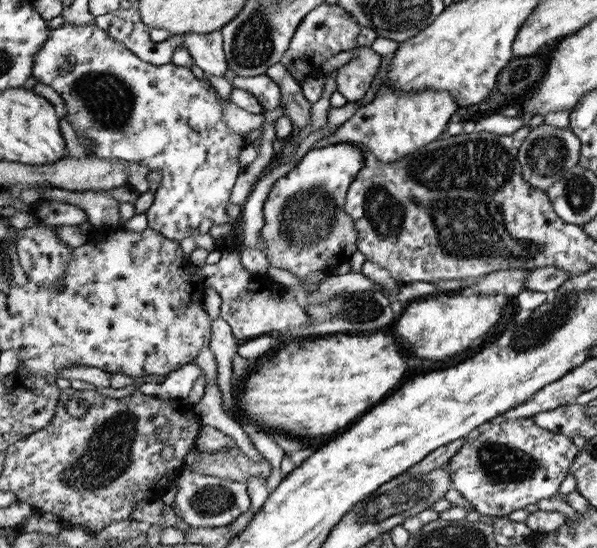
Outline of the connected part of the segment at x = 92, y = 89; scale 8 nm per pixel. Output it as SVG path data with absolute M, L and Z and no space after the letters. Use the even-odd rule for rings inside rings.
M63 24L59 28L51 30L51 36L47 37L46 44L43 44L39 52L35 53L32 76L36 78L37 82L53 87L53 89L63 97L64 107L61 107L61 111L64 112L64 118L67 118L67 122L75 129L75 132L83 132L85 134L89 142L88 146L93 152L91 156L101 159L125 161L125 167L127 167L127 171L129 171L127 184L135 187L135 190L137 190L139 194L149 190L149 180L147 179L147 174L149 174L149 172L157 170L157 172L163 174L161 176L161 183L154 192L153 204L145 212L148 217L149 228L166 235L167 238L181 241L183 238L190 236L193 229L197 229L205 218L211 218L213 224L233 223L227 214L226 206L227 202L230 200L233 186L242 170L238 160L239 153L241 149L247 146L247 142L245 142L243 135L233 132L233 130L227 126L227 122L223 120L223 104L220 102L220 99L223 98L219 97L211 84L207 84L207 82L203 82L203 80L197 78L190 67L177 66L173 62L161 64L159 66L145 62L127 49L124 44L117 42L114 38L110 38L109 34L96 24L79 26Z

